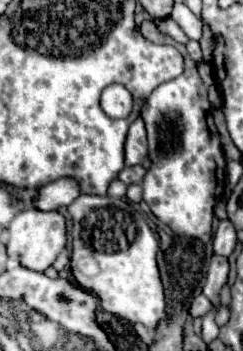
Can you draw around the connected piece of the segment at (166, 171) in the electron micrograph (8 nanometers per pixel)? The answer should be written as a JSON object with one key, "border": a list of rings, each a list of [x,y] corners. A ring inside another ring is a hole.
{"border":[[[151,20],[141,24],[141,34],[155,44],[171,44],[183,54],[185,60],[185,72],[157,86],[141,108],[141,118],[145,120],[149,140],[149,158],[153,162],[151,170],[143,178],[143,200],[149,204],[151,212],[177,236],[207,244],[211,240],[213,206],[225,188],[225,158],[219,132],[213,124],[213,108],[207,100],[207,86],[203,86],[197,66],[189,58],[183,44],[159,34]]]}

